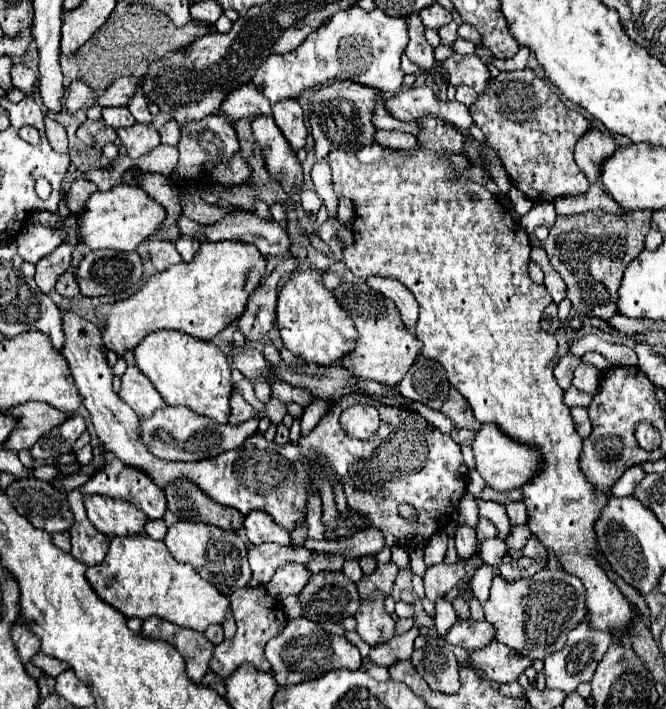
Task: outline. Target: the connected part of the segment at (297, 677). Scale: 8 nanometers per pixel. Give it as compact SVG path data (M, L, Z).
M303 617L289 619L285 631L281 635L277 635L277 639L267 643L265 655L273 667L271 673L281 687L297 685L297 683L309 681L309 679L319 679L327 671L341 669L341 667L351 669L351 671L361 669L361 655L353 643L349 643L343 637L327 633L323 627L319 627L317 623L309 623Z

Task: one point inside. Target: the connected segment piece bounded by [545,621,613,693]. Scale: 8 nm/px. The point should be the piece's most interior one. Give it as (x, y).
(576, 662)

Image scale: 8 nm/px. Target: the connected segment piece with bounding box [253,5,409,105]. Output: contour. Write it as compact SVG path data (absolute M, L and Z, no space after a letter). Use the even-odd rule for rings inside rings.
M349 7L335 13L327 23L307 35L307 39L291 53L271 55L253 77L253 83L263 83L263 95L273 103L301 95L305 89L323 87L335 81L351 79L355 83L375 87L383 93L397 93L405 73L399 67L401 53L405 49L407 27L405 19L389 19L379 9L363 11L361 7Z

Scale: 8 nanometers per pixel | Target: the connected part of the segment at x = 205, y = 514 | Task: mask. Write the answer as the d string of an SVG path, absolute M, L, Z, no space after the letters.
M175 479L165 487L167 507L181 519L209 523L221 529L237 531L243 527L243 515L233 507L223 507L209 499L193 481Z

